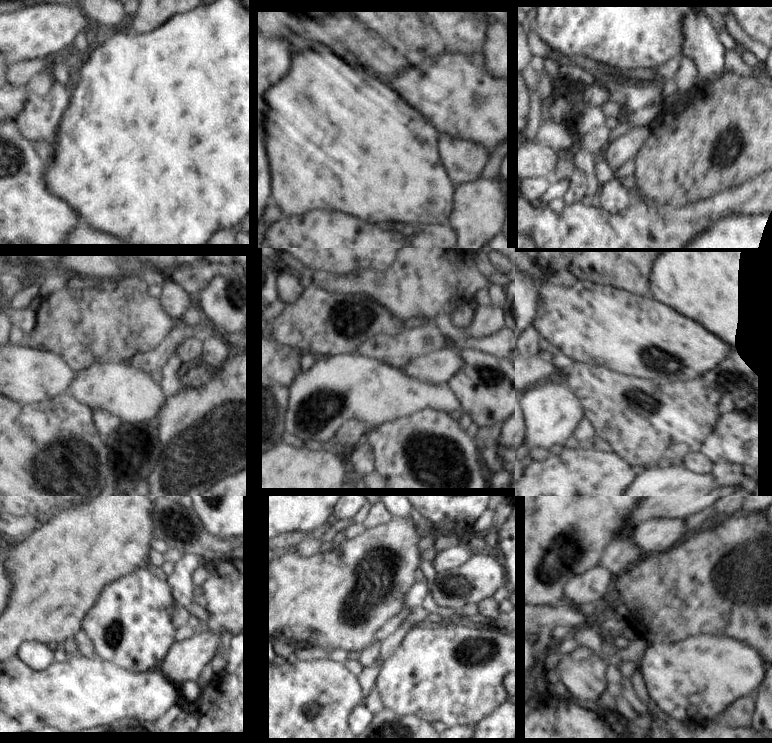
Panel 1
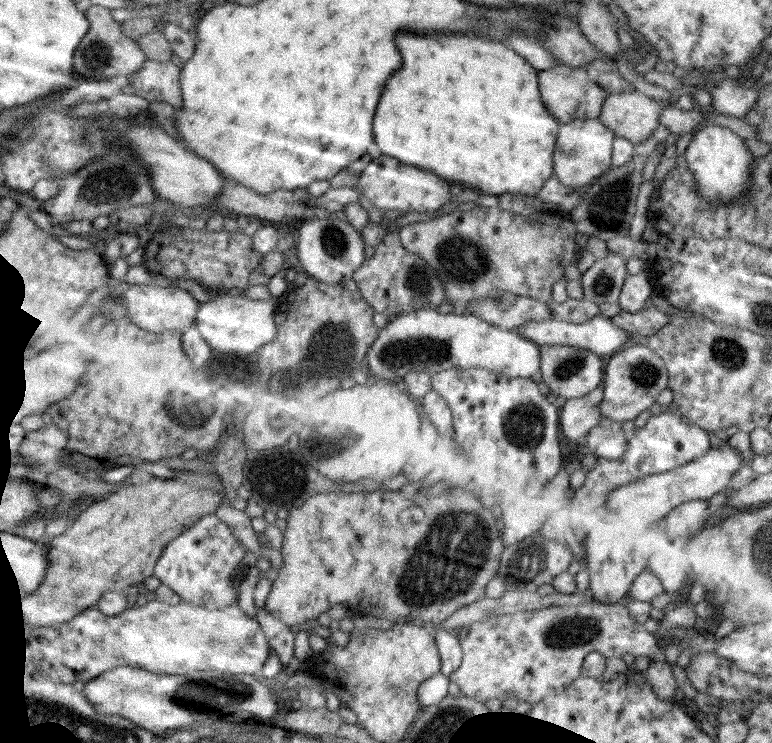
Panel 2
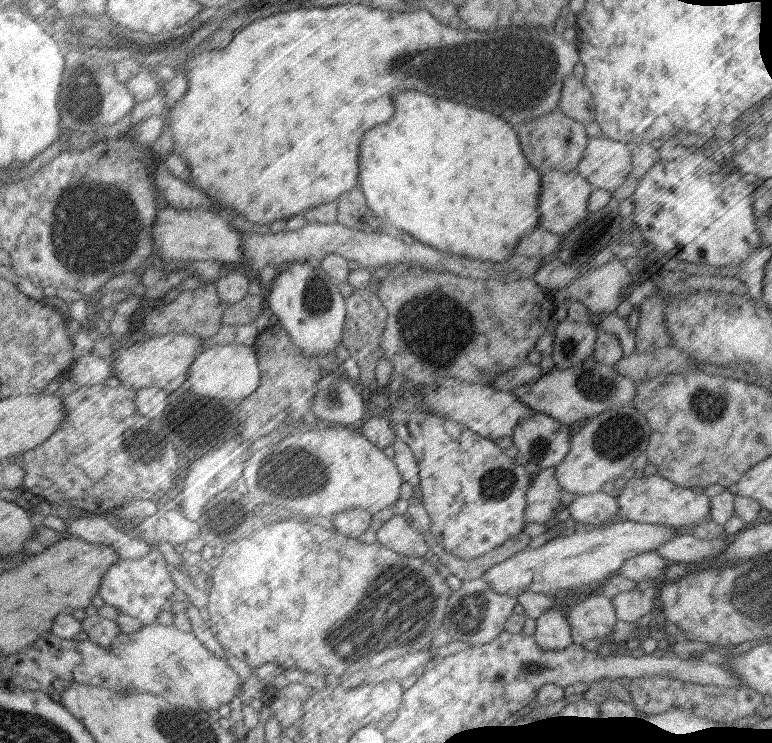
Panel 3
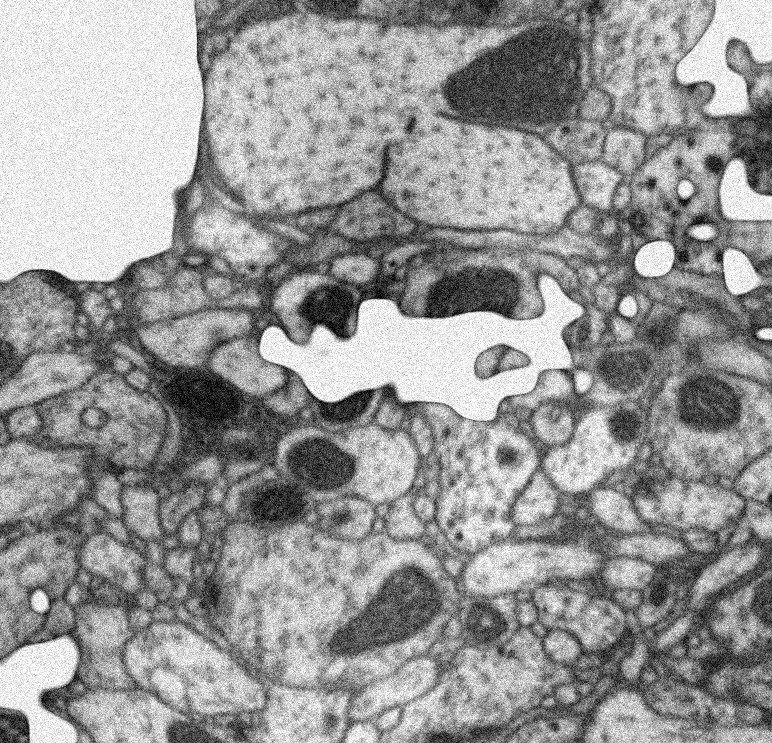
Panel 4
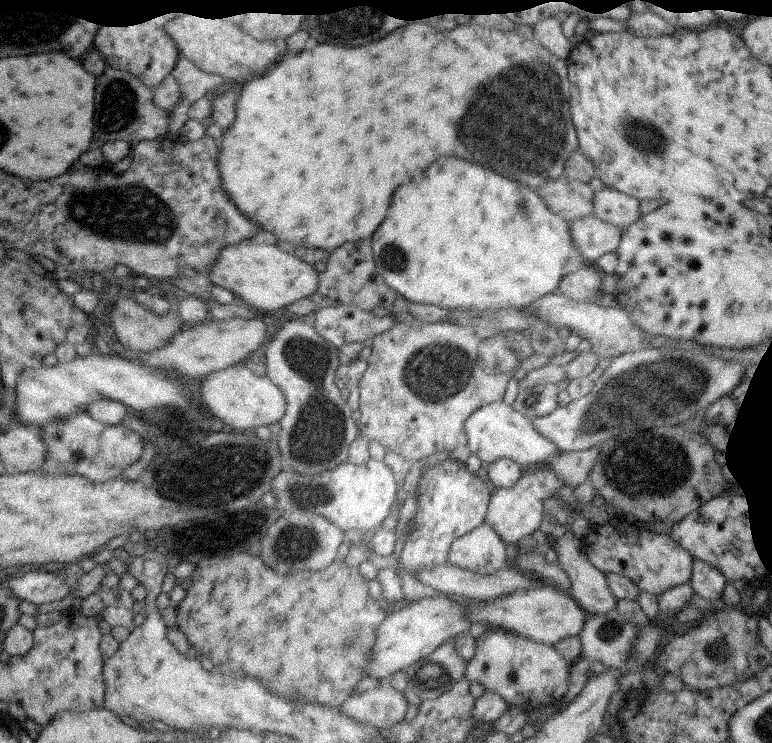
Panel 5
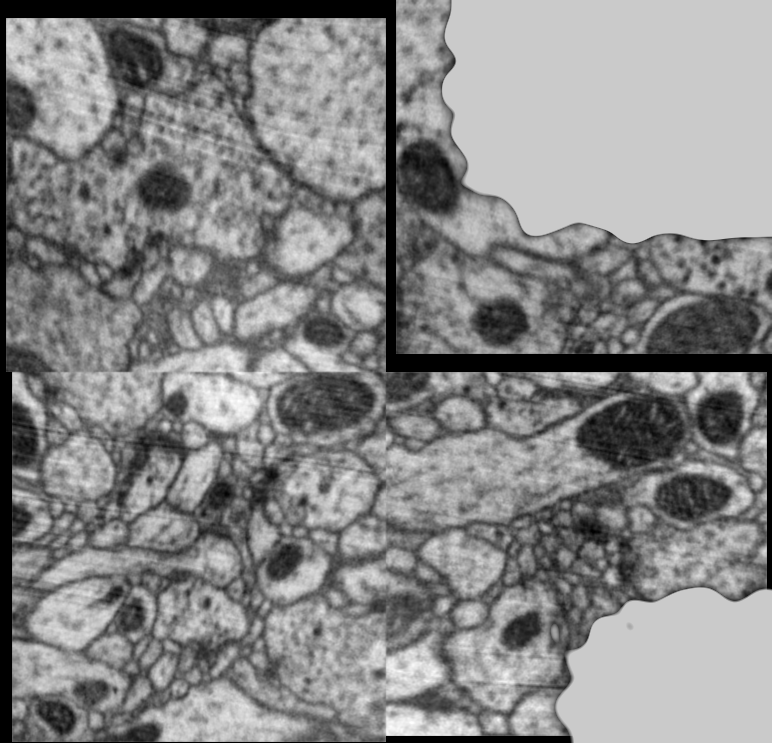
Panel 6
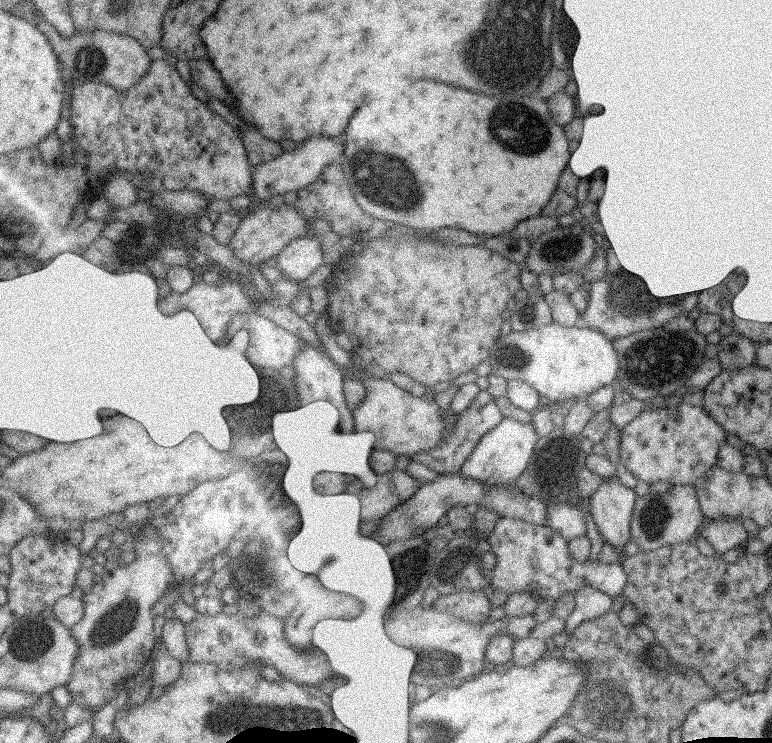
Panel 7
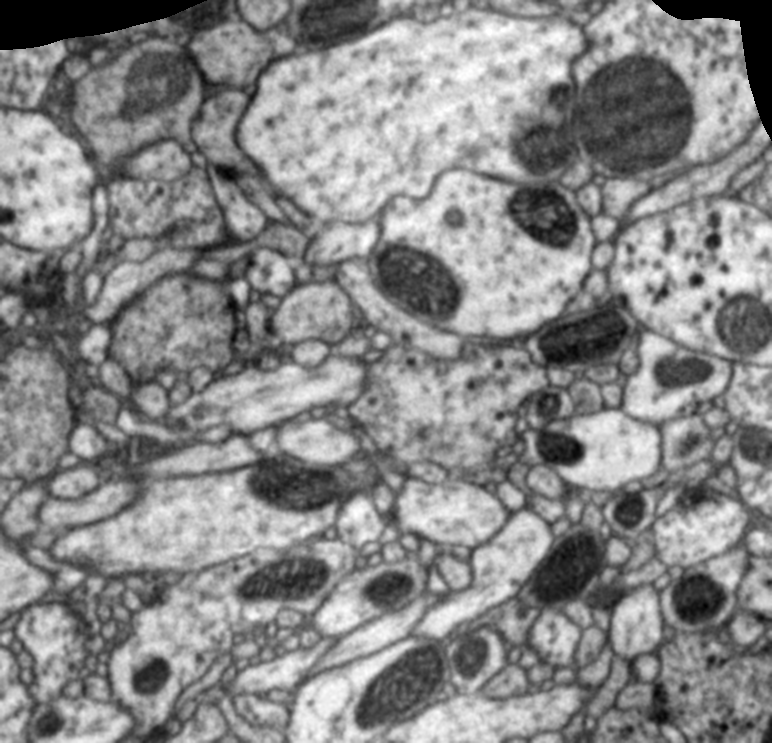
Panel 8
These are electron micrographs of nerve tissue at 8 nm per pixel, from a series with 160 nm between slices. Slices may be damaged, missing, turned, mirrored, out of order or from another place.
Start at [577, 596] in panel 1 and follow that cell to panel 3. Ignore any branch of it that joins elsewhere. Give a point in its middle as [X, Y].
[634, 605]

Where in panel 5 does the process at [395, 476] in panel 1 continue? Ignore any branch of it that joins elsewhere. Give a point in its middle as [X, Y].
[449, 501]

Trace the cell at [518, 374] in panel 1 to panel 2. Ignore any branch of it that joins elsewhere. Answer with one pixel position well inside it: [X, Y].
[639, 326]

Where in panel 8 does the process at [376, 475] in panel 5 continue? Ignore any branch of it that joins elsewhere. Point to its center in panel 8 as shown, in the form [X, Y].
[453, 514]

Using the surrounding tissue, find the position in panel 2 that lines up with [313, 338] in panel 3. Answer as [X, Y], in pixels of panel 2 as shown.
[347, 291]

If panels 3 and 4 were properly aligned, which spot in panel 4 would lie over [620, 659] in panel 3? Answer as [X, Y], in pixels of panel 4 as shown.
[629, 673]

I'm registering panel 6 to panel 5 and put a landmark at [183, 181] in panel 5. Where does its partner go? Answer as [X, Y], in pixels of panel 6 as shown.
[194, 144]

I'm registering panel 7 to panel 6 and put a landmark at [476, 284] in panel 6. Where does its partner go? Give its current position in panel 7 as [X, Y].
[411, 253]

